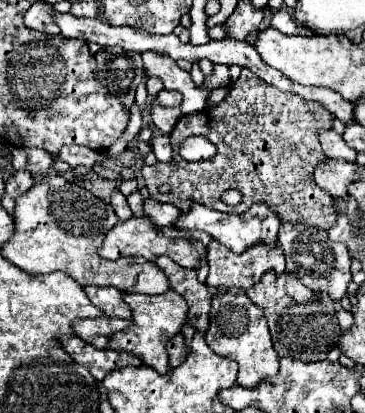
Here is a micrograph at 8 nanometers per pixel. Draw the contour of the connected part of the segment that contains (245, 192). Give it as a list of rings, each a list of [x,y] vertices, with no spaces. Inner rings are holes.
[[[242,68],[240,78],[228,90],[230,92],[226,94],[226,98],[220,104],[206,106],[200,112],[186,114],[176,122],[176,126],[170,134],[172,158],[178,164],[176,168],[172,168],[172,164],[166,164],[166,162],[156,162],[152,166],[142,168],[142,176],[146,180],[146,188],[150,190],[150,196],[158,202],[174,204],[182,212],[188,212],[188,208],[192,210],[194,204],[202,204],[202,206],[208,206],[214,210],[242,214],[254,202],[258,202],[258,204],[268,204],[272,208],[272,212],[280,218],[280,224],[304,224],[304,226],[312,226],[312,228],[320,228],[320,230],[332,228],[336,224],[338,210],[334,206],[332,196],[328,196],[328,192],[324,192],[316,186],[316,182],[312,180],[312,174],[314,174],[314,168],[326,160],[326,156],[320,148],[320,142],[318,142],[318,134],[320,134],[320,130],[332,128],[334,114],[328,112],[322,104],[298,98],[290,92],[280,92],[278,88],[260,80],[248,68]],[[194,134],[202,134],[202,136],[210,138],[210,142],[216,144],[218,152],[212,160],[206,160],[206,162],[184,162],[182,160],[182,156],[178,154],[180,142]],[[160,184],[170,184],[172,190],[168,194],[160,194],[160,190],[158,190]],[[232,188],[242,194],[242,202],[238,206],[228,206],[222,202],[222,194]]]

